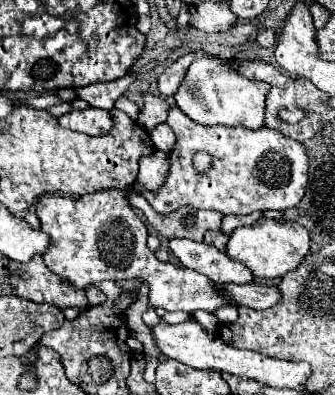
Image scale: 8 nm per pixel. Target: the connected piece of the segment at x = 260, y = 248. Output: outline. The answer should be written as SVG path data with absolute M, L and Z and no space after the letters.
M261 219L249 227L239 227L231 233L227 243L227 257L241 261L255 277L275 279L297 269L309 253L309 231L299 223Z

